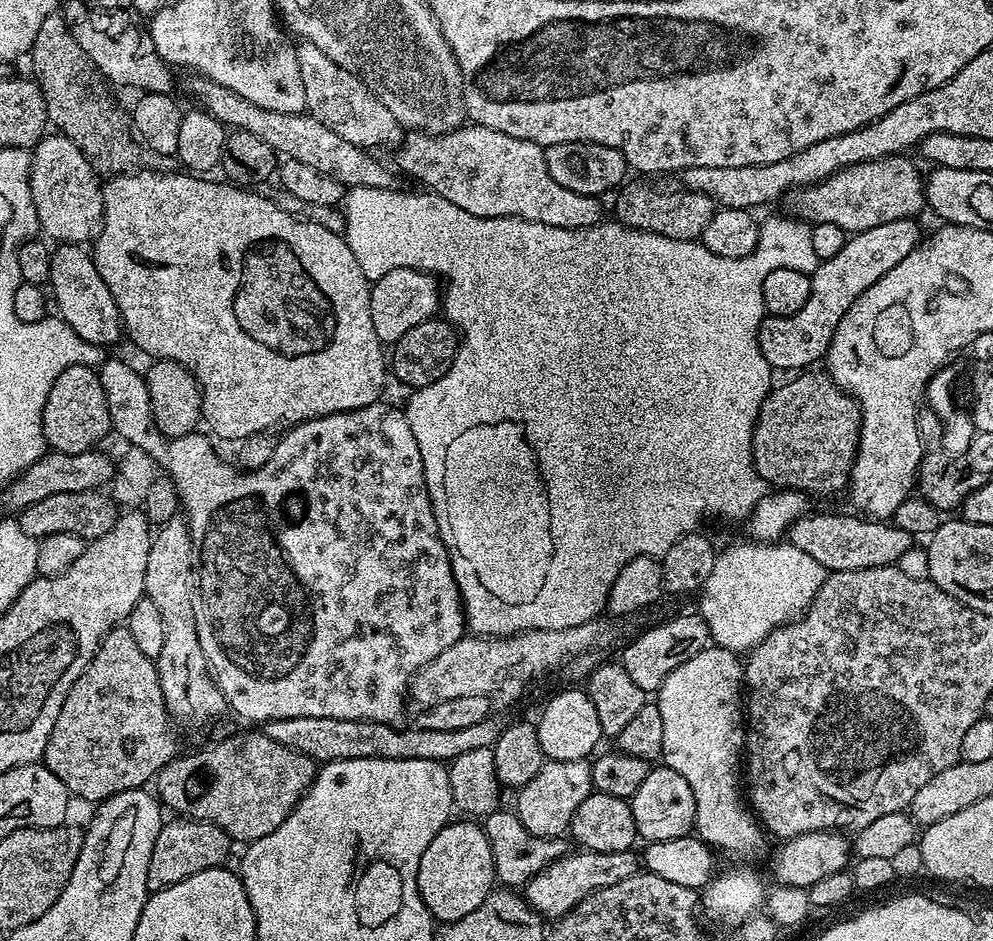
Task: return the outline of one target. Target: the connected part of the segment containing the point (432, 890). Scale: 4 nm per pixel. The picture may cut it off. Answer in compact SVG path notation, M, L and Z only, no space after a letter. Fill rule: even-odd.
M460 818L457 824L449 822L434 834L434 842L430 842L430 846L426 846L426 854L422 854L416 879L428 913L440 922L466 918L470 910L478 910L489 892L493 891L495 880L490 842L483 827L468 818Z

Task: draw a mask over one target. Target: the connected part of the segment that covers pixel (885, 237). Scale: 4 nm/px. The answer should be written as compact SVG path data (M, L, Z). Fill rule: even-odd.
M915 219L882 222L882 226L874 226L874 230L849 235L838 254L829 260L819 261L811 273L810 298L806 298L806 306L802 306L802 310L798 310L798 314L789 316L765 315L760 322L758 346L762 350L762 358L766 358L768 365L773 370L780 370L780 368L808 370L819 365L816 363L819 360L821 363L827 357L828 347L834 338L834 330L838 330L838 322L842 322L842 314L846 314L846 310L850 310L850 306L854 306L858 297L870 286L874 286L874 282L878 282L878 278L882 278L882 274L886 274L886 270L894 270L894 266L898 266L898 262L902 262L902 258L906 258L906 254L910 254L910 250L918 247L922 233L916 223Z

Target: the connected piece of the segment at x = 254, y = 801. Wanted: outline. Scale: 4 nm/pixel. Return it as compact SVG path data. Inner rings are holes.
M256 730L244 732L241 736L228 736L189 756L177 755L154 778L154 792L161 805L165 809L173 808L177 817L205 820L208 824L218 826L233 841L251 842L266 838L266 834L274 834L274 830L278 830L278 826L288 820L290 813L296 809L296 803L317 776L317 761L294 750L286 750L286 746L278 746L278 742L266 738L263 731Z

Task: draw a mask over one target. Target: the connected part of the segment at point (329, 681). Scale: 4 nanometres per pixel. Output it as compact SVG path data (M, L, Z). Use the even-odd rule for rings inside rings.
M111 358L105 359L99 365L98 371L100 381L102 382L102 390L106 394L106 406L110 410L111 431L113 433L117 432L125 440L123 442L125 445L138 447L150 454L150 458L153 459L157 469L172 480L180 497L180 508L186 517L193 544L200 544L200 568L194 573L194 591L196 593L196 597L194 598L194 614L198 622L198 642L202 642L202 650L208 659L208 667L212 670L212 677L216 680L216 685L222 690L225 705L231 711L233 708L242 719L257 720L257 722L277 720L278 718L350 718L351 720L369 720L370 722L399 725L403 721L400 719L404 716L404 696L406 700L410 692L412 677L434 658L438 658L438 654L442 654L442 650L450 650L450 646L454 646L454 642L458 642L466 634L464 604L460 600L458 582L454 578L454 570L448 557L448 548L444 545L442 525L438 519L437 509L434 507L434 501L428 497L428 483L424 477L422 454L418 450L418 442L414 442L414 430L410 430L410 422L407 415L401 409L399 412L398 409L384 404L385 402L377 402L370 406L362 406L358 410L335 412L329 416L319 416L313 420L303 420L300 424L291 425L287 429L288 433L284 437L281 435L277 439L276 449L273 450L272 457L260 469L243 471L237 470L231 463L228 465L226 461L220 460L219 454L212 449L211 442L213 443L213 441L207 435L204 437L202 434L203 431L188 432L184 436L164 436L158 430L158 426L154 426L154 418L150 410L150 394L148 393L147 379L141 373L139 376L126 361L111 360Z

